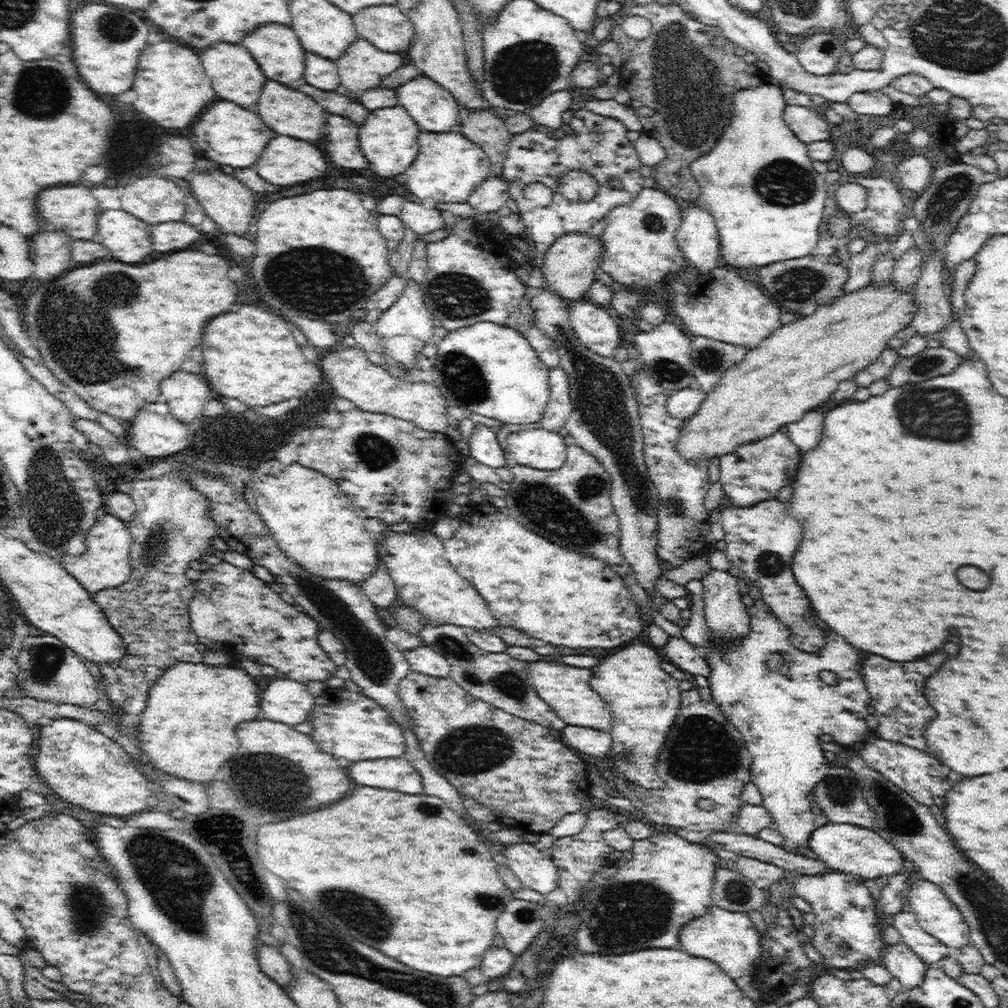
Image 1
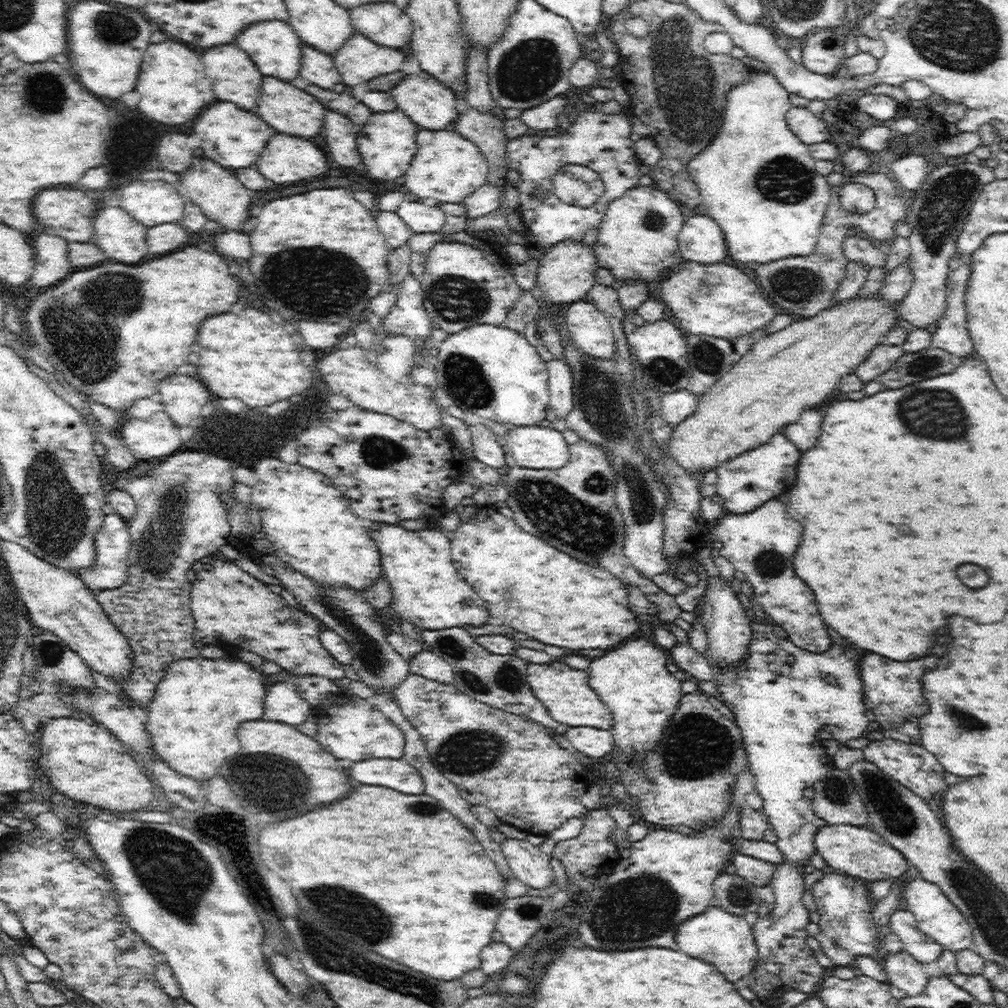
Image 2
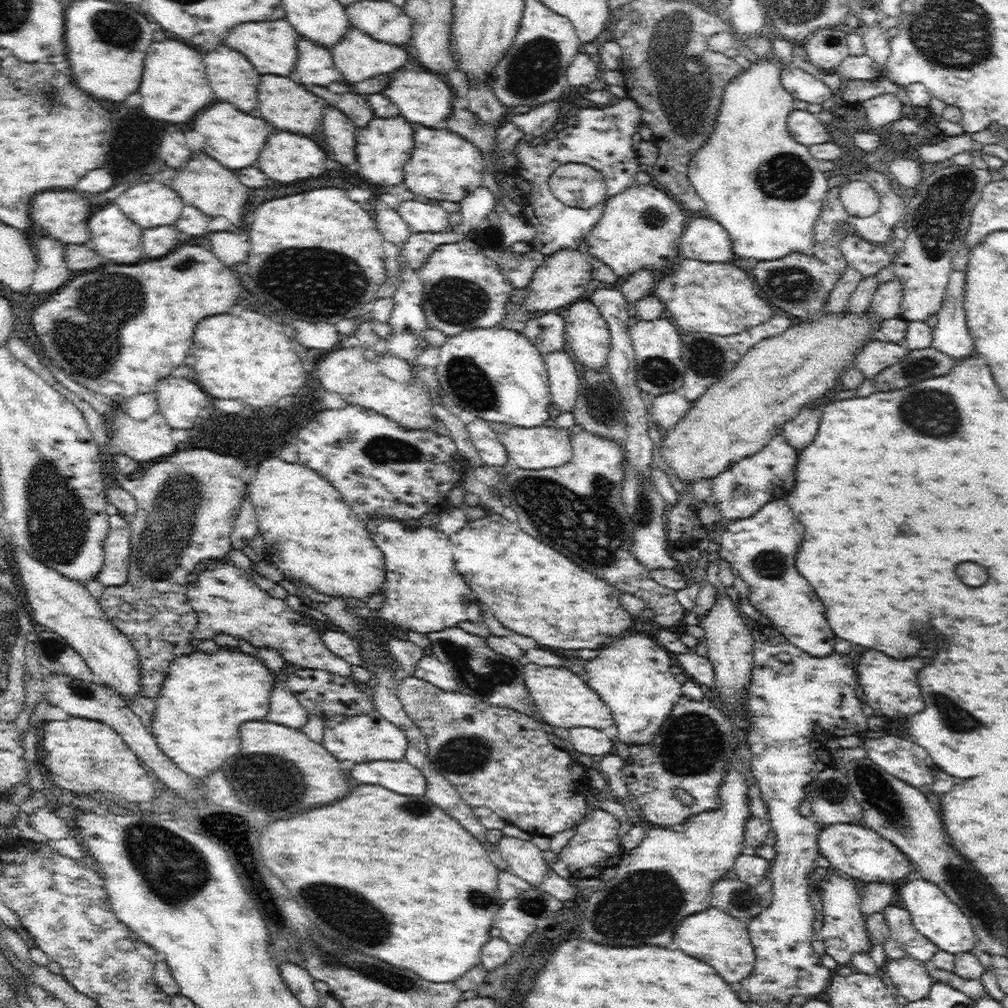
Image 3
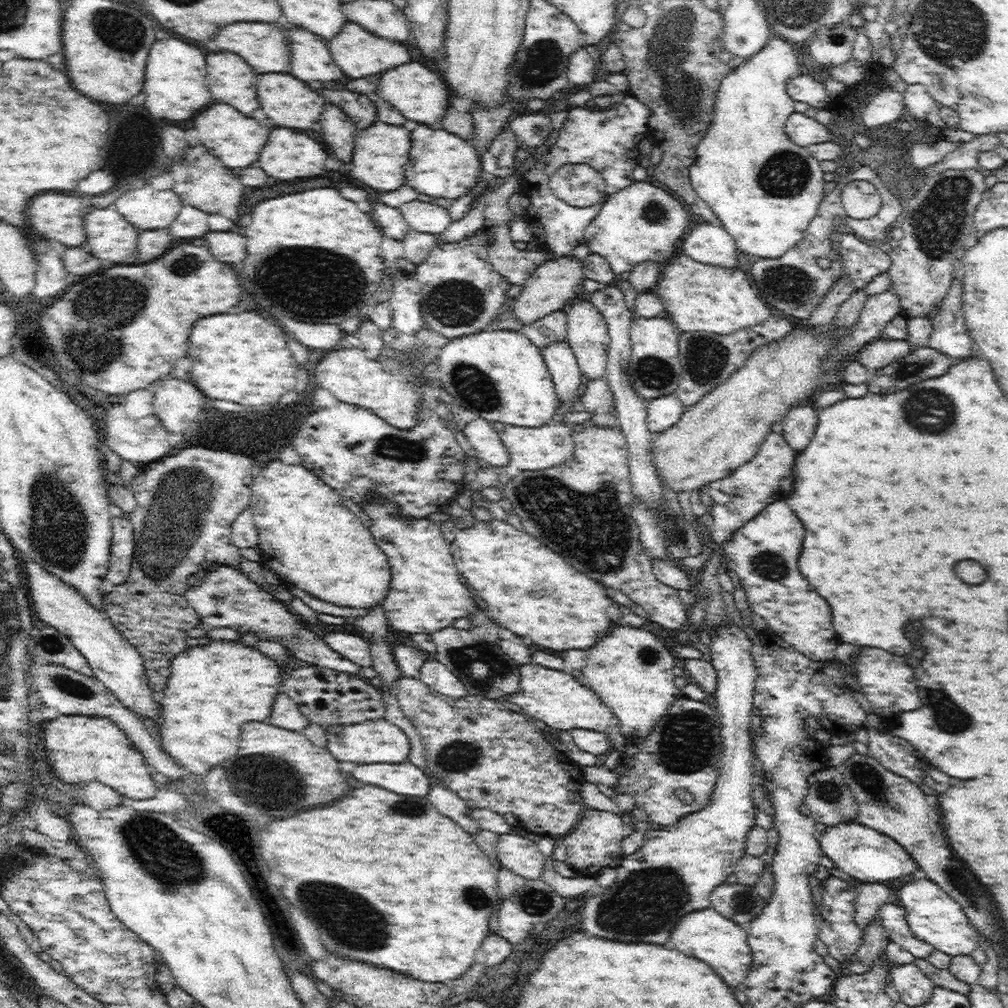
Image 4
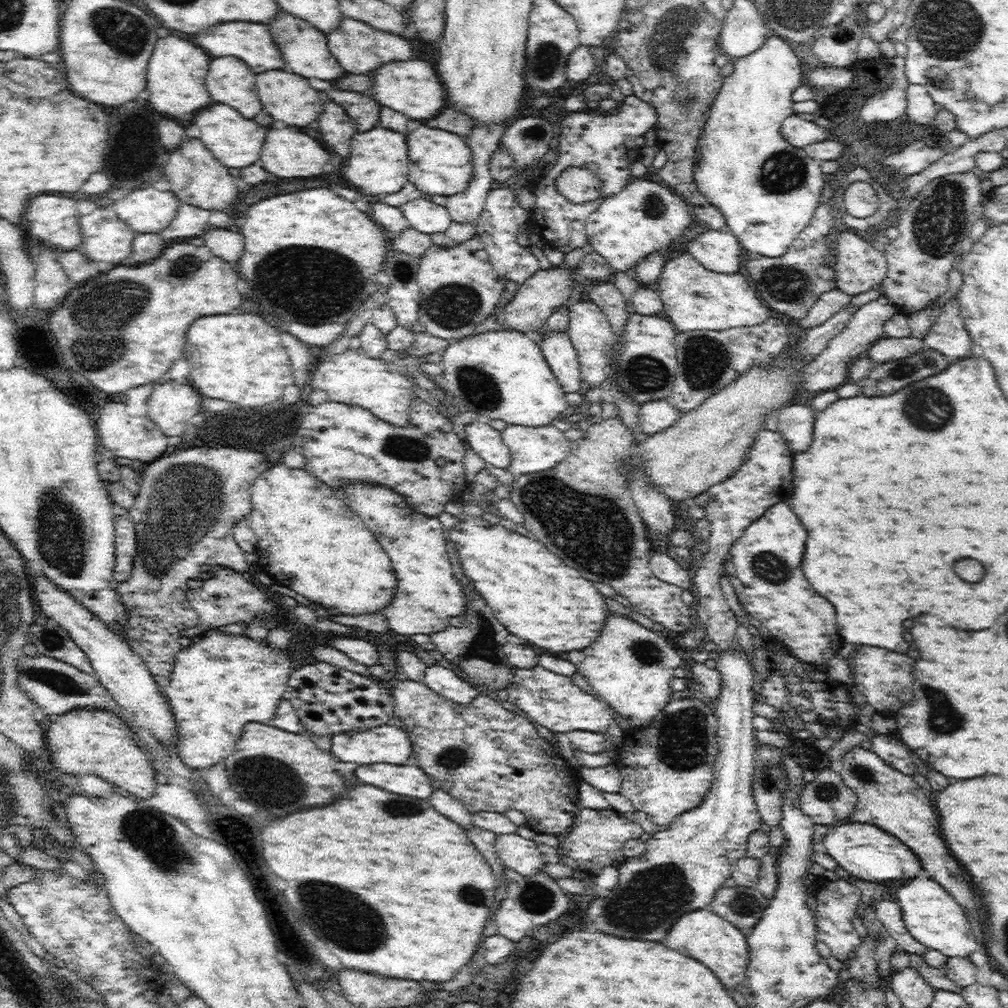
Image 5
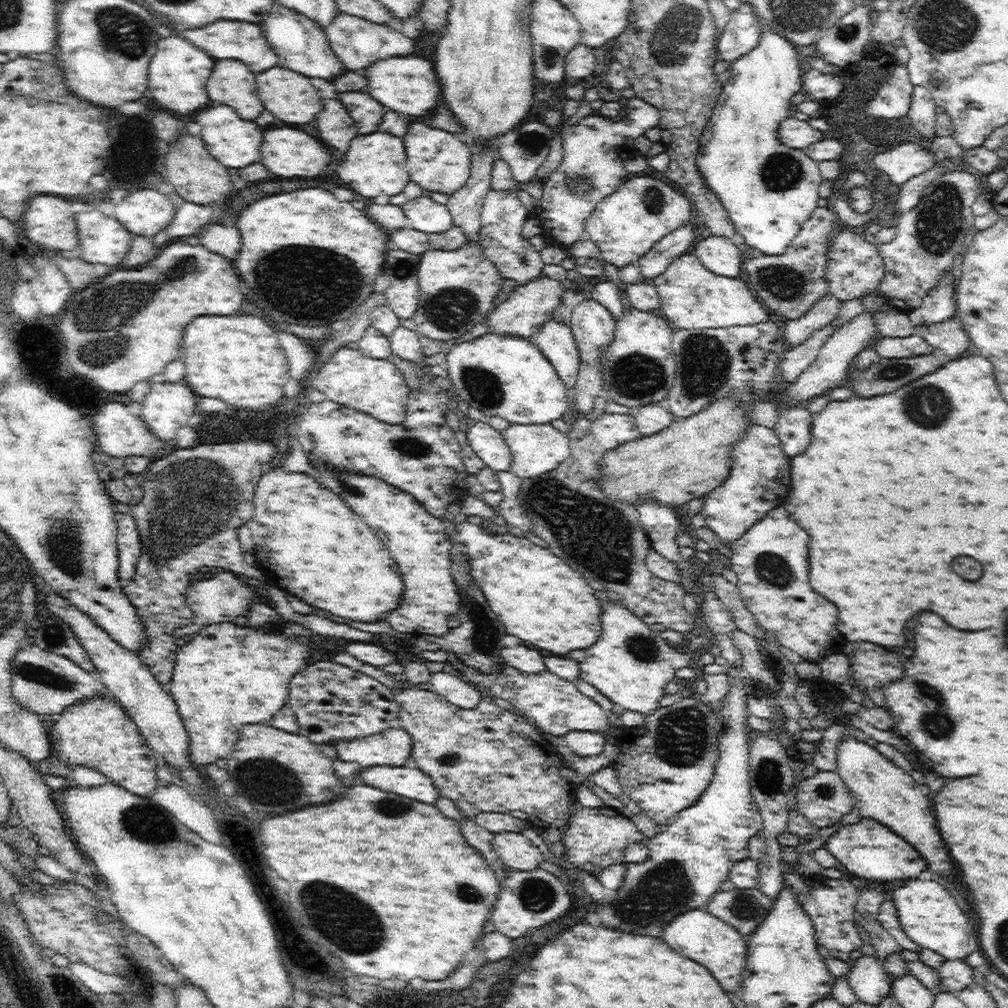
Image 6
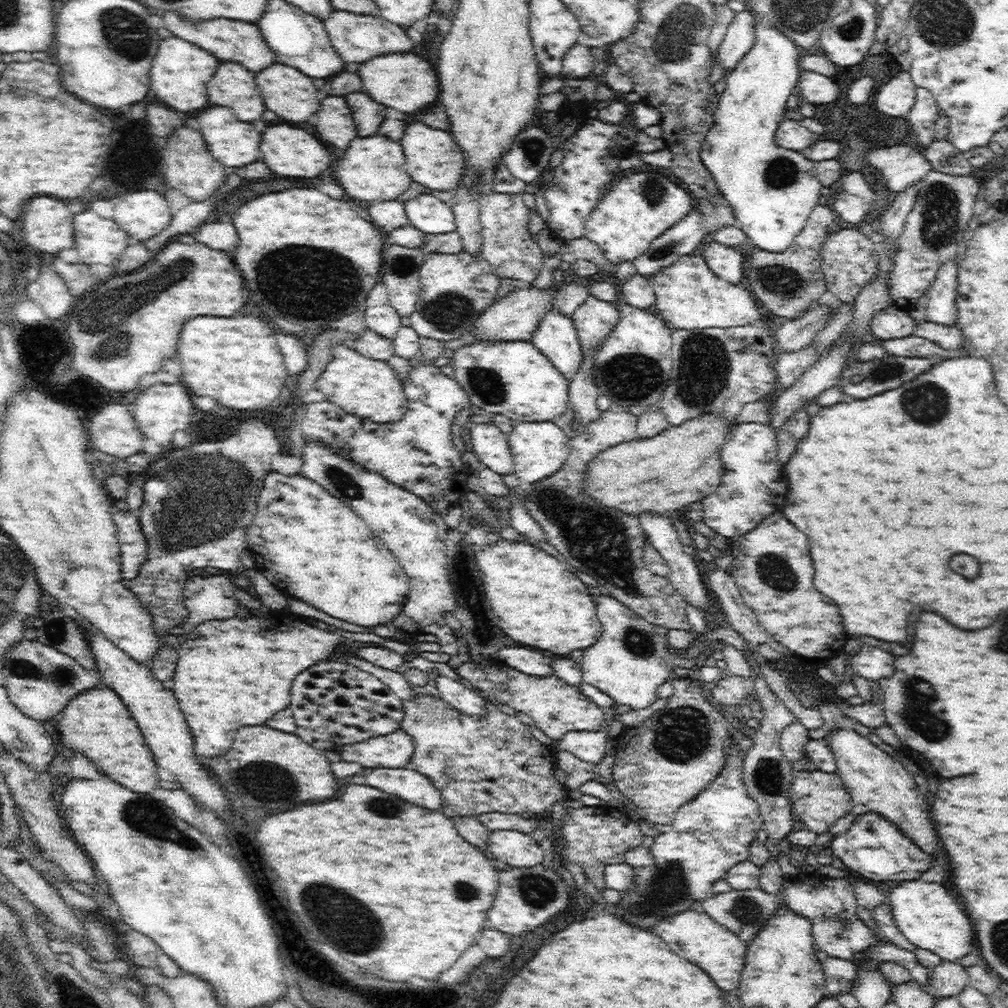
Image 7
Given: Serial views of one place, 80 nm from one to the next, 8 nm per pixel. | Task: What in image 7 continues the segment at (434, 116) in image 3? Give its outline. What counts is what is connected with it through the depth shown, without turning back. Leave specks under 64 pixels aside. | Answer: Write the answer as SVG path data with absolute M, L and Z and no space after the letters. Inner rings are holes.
M414 52L376 56L354 68L362 79L364 93L368 93L376 102L402 110L406 114L420 112L438 100L440 85L437 70Z

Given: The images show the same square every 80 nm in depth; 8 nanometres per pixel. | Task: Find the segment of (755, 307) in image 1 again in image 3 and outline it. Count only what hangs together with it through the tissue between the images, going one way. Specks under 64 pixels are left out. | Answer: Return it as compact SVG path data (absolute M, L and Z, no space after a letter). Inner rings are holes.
M681 258L672 275L664 276L654 286L653 294L662 301L674 316L677 326L684 331L730 336L772 318L773 306L752 283L746 271L732 266L732 263L707 263Z

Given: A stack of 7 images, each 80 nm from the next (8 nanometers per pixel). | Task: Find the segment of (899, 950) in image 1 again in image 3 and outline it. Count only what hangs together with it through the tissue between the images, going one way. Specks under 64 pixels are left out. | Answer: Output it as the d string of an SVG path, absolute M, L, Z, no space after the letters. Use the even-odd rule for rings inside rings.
M906 956L899 960L887 960L884 972L888 974L894 987L906 1000L922 1000L928 996L933 983L925 964Z

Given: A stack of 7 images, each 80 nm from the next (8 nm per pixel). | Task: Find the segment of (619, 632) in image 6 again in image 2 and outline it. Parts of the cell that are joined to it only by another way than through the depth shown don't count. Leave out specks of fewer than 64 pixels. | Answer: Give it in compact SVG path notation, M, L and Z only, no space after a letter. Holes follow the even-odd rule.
M639 638L620 644L618 648L606 652L602 658L591 660L589 667L586 669L589 676L589 685L612 711L614 745L621 752L627 754L627 762L630 765L633 765L636 761L638 763L643 761L648 752L658 746L663 730L676 712L680 699L684 694L681 689L683 682L678 681L672 675L672 670L667 668L669 661L669 656L665 649L654 646L652 642L644 638Z

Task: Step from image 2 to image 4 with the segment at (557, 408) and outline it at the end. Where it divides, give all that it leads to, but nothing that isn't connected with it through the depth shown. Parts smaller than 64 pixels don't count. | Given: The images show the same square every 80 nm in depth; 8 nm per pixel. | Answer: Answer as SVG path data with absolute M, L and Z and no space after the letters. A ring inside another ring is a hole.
M566 339L541 349L560 404L568 404L570 398L582 391L582 376L574 351Z

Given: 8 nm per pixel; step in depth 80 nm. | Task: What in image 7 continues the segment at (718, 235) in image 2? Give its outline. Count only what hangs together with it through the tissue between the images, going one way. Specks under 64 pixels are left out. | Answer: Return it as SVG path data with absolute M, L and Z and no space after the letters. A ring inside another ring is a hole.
M713 241L703 247L704 259L716 276L732 283L741 284L745 271L743 255L726 244Z

